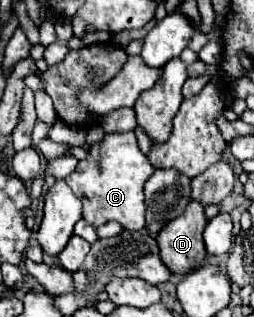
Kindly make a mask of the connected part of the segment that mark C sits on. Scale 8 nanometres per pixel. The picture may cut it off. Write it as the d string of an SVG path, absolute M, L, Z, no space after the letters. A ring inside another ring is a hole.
M115 132L105 134L105 138L93 144L87 152L87 158L77 164L75 172L71 172L65 180L75 192L75 196L83 203L83 218L99 228L101 224L115 220L127 230L145 228L145 192L143 186L153 174L153 166L147 156L139 150L133 132Z

